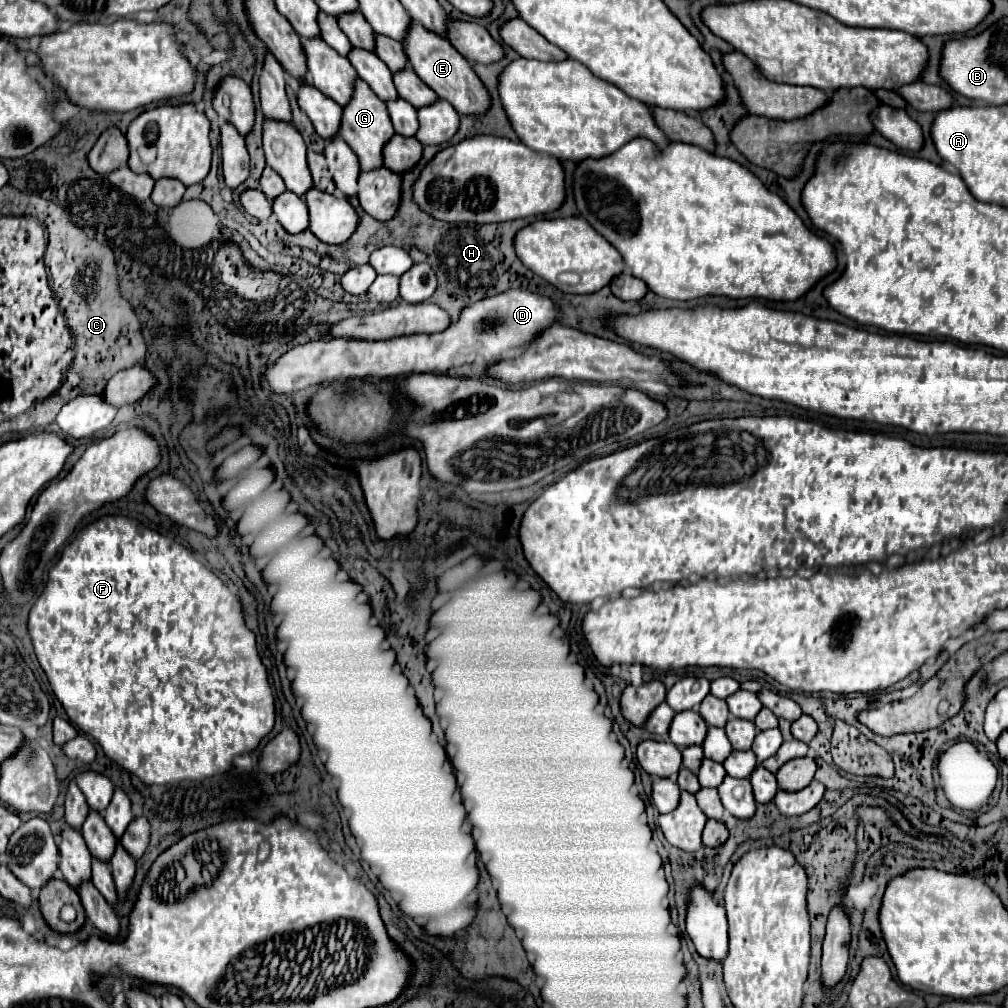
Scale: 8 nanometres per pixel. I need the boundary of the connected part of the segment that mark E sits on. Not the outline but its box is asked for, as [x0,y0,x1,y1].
[402,22,490,114]

